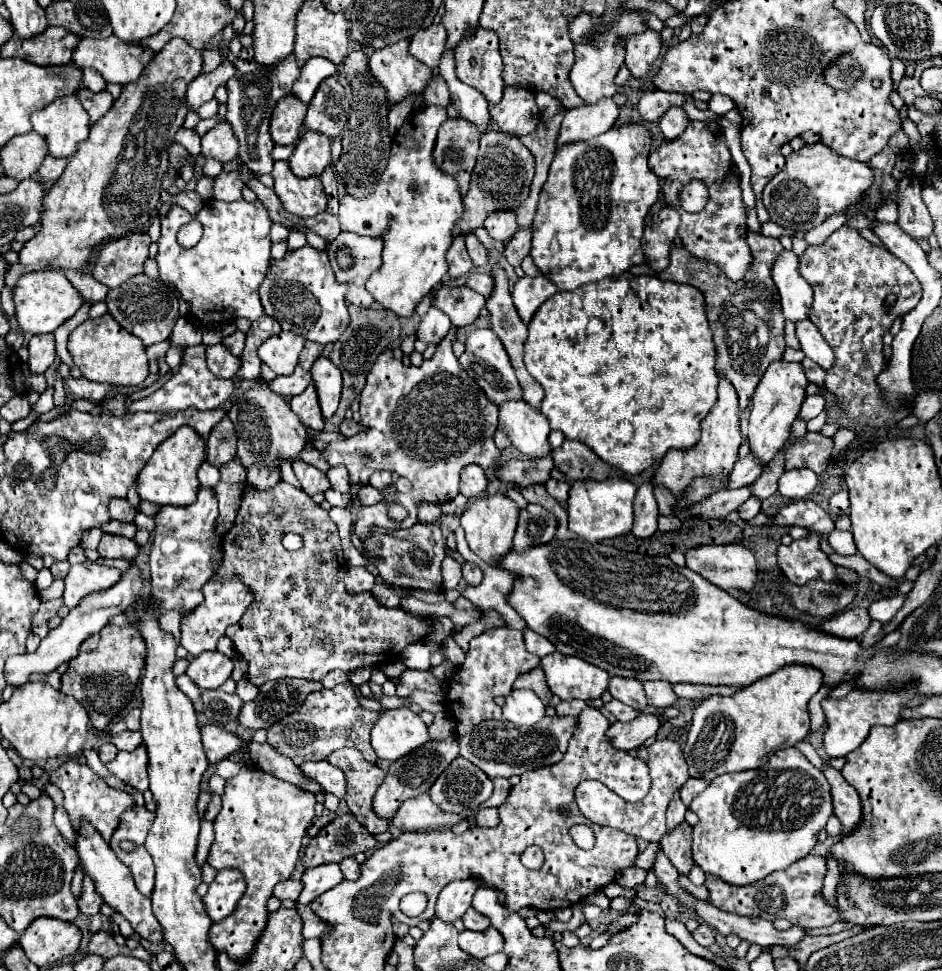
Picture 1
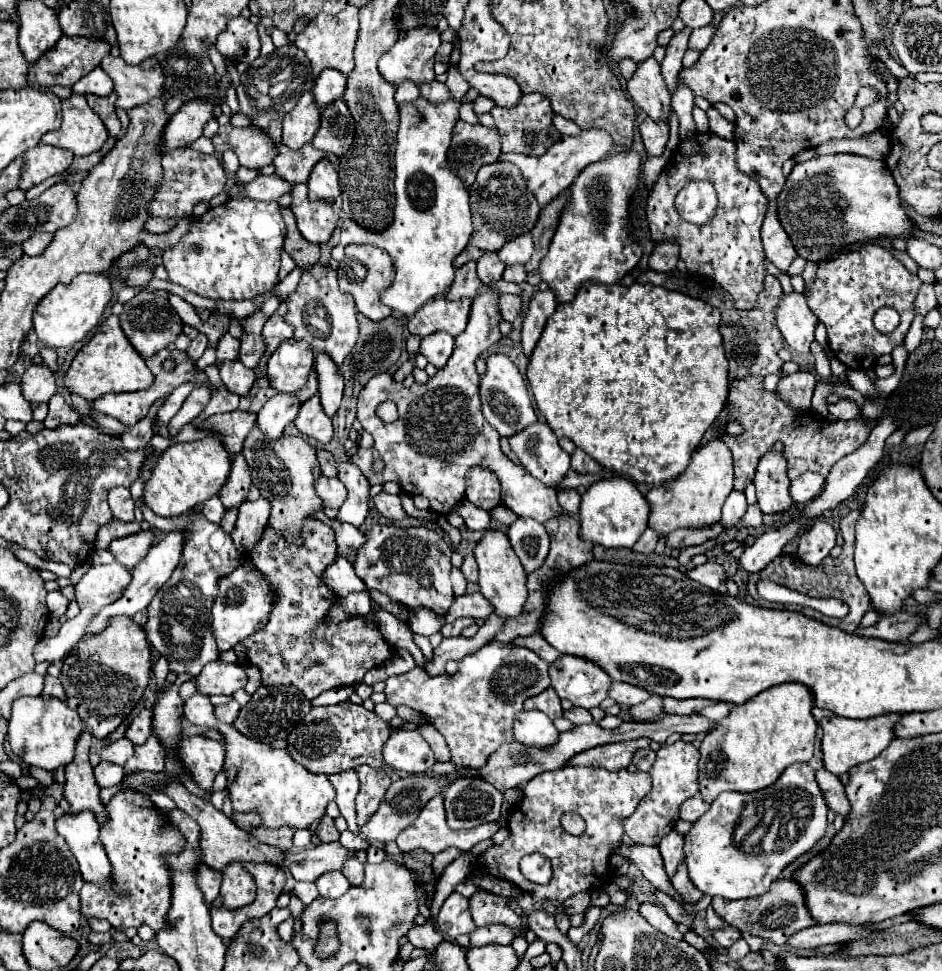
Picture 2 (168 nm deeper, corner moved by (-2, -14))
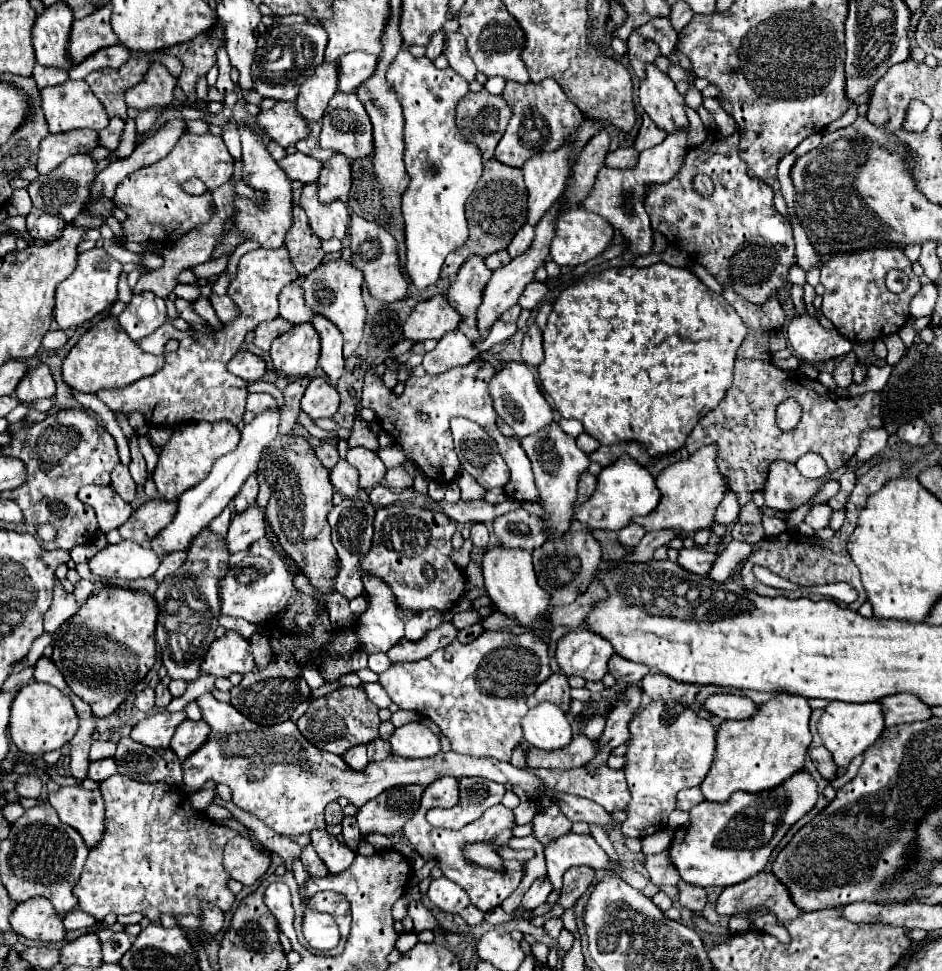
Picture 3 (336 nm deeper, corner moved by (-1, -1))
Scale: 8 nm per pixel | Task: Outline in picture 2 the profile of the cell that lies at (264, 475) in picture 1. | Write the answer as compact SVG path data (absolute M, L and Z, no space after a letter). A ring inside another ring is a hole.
M258 497L256 501L244 501L238 507L238 521L232 533L234 545L240 553L250 551L254 543L258 543L258 535L262 535L262 527L266 527L270 517L270 501Z

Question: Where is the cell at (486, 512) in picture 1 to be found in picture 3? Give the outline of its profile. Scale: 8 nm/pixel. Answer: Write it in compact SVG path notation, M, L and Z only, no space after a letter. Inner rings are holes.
M503 546L499 548L491 548L485 552L483 556L483 578L485 578L485 590L491 596L491 600L495 602L497 610L503 612L507 618L533 628L539 626L539 630L535 630L535 636L539 636L545 644L549 644L549 620L547 620L547 612L551 608L551 596L539 586L535 570L533 570L533 562L531 562L531 552L525 550L505 550Z

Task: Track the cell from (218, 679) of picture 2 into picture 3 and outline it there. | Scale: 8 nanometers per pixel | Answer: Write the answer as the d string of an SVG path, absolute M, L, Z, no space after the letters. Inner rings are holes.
M227 630L221 638L217 638L209 652L205 654L201 668L205 674L213 676L231 676L233 672L247 674L255 668L253 654L251 654L251 642L241 636L235 630Z

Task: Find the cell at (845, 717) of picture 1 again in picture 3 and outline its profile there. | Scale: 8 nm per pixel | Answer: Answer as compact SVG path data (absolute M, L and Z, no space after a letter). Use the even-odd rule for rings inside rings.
M829 702L829 706L825 708L825 712L817 724L817 732L823 740L823 746L831 752L831 756L839 768L847 768L855 756L859 756L867 748L871 748L879 740L883 730L885 730L883 714L881 714L881 706L877 702L865 702L865 704Z

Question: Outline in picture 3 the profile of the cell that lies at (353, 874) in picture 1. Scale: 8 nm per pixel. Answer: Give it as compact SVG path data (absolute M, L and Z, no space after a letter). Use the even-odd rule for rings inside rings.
M345 816L343 822L341 822L341 826L343 826L343 832L341 834L345 838L345 844L355 850L357 844L359 844L359 840L361 840L361 832L359 832L359 826L357 826L355 816Z

